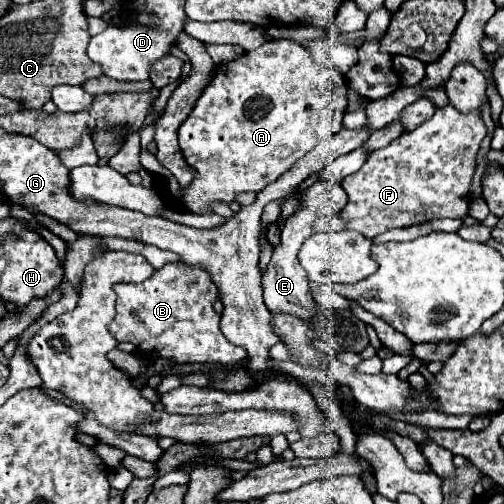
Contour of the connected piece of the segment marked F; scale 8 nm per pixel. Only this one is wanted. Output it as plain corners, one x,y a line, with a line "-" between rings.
454,106
436,108
436,114
412,132
380,150
374,150
366,164
342,180
348,204
340,212
348,230
374,238
392,228
416,226
436,218
466,218
470,186
476,172
476,152
486,126
478,114
462,114

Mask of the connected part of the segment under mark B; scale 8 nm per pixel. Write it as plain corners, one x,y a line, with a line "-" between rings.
166,266
140,284
118,284
114,286
114,292
118,300
110,332
116,340
132,342
148,360
156,360
160,356
178,364
230,364
248,356
244,348
230,344
220,334
220,316
212,308
218,298
218,288
210,282
210,276
204,270
198,270
198,266

